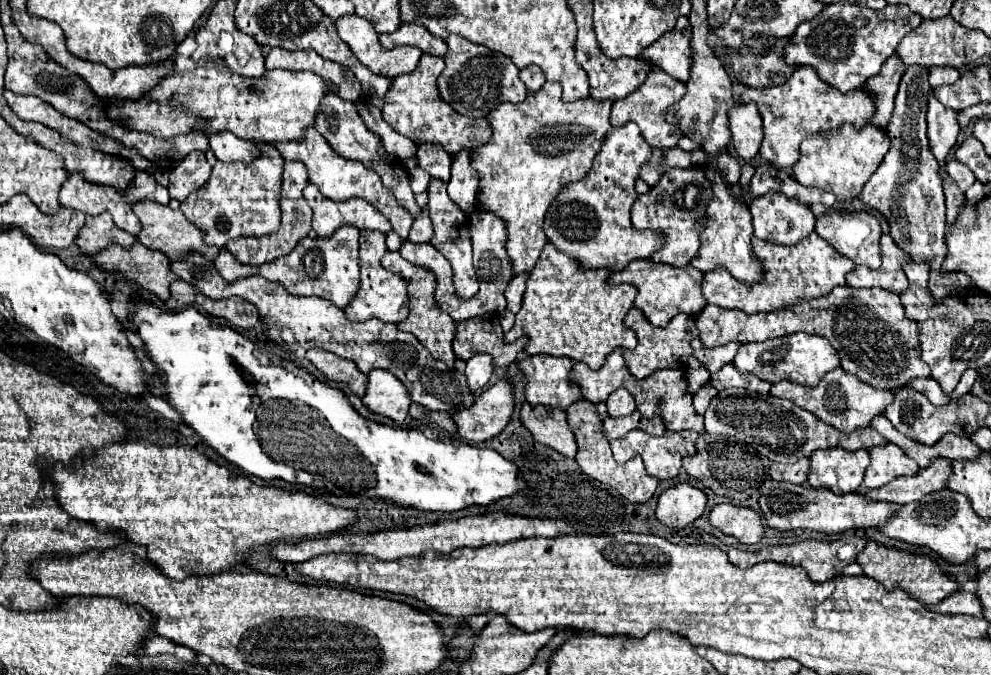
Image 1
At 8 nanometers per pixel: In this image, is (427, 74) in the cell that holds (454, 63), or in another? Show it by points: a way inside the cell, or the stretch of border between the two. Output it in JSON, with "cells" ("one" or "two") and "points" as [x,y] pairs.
{"cells":"two","points":[[444,58],[445,70],[437,79],[437,87],[439,88],[441,99],[451,105],[457,113],[464,116],[487,118]]}

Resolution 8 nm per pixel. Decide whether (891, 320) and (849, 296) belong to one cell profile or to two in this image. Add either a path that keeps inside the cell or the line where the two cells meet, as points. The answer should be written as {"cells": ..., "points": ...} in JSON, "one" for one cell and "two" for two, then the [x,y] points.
{"cells":"one","points":[[866,310]]}

